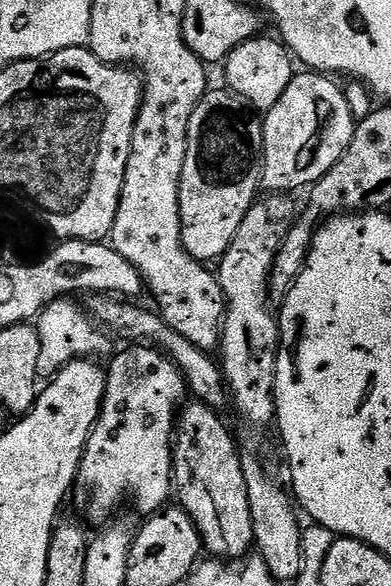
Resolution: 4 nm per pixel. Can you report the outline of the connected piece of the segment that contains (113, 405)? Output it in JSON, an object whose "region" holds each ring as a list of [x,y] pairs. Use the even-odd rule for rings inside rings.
{"region":[[[126,346],[126,349],[115,358],[106,368],[106,397],[102,403],[102,412],[98,415],[98,421],[94,427],[94,432],[88,438],[86,443],[86,452],[82,455],[82,465],[78,468],[77,483],[82,484],[82,488],[90,497],[86,500],[86,516],[92,523],[102,526],[111,519],[110,515],[121,506],[125,500],[131,500],[134,508],[138,512],[143,512],[143,517],[149,518],[156,512],[161,512],[163,508],[171,503],[174,486],[174,437],[176,435],[176,421],[180,415],[180,409],[187,399],[188,389],[186,386],[186,377],[183,376],[181,369],[174,364],[174,361],[166,355],[165,352],[153,346]]]}

